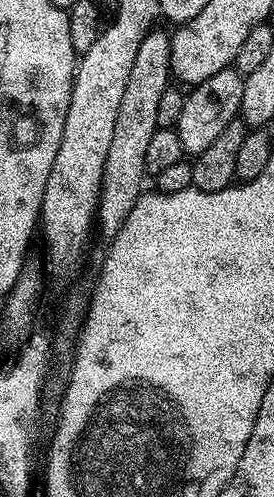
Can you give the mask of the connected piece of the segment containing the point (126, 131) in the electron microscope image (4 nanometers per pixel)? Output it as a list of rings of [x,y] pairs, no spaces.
[[[155,28],[148,36],[144,36],[144,44],[140,44],[140,49],[136,51],[136,61],[132,63],[132,72],[128,72],[128,84],[124,84],[124,97],[120,99],[120,112],[116,112],[116,128],[112,128],[108,160],[104,160],[96,215],[96,230],[103,234],[103,239],[117,236],[132,208],[136,208],[136,200],[144,192],[145,186],[142,185],[148,181],[144,160],[148,156],[148,144],[152,136],[160,129],[156,124],[156,112],[171,82],[170,34]]]

